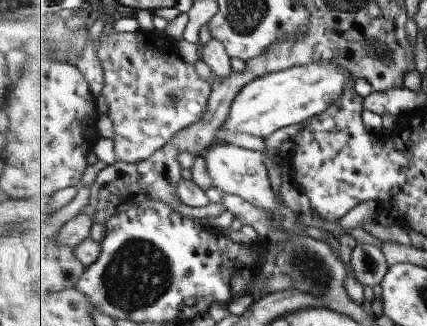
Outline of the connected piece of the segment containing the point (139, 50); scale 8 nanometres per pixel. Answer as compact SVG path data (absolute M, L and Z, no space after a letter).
M100 16L88 27L90 38L76 66L88 80L93 94L102 94L106 100L107 115L115 126L117 160L137 163L152 157L178 131L201 121L209 109L213 87L196 74L194 64L182 60L176 44L164 32L112 30L105 34L102 33L105 22Z

